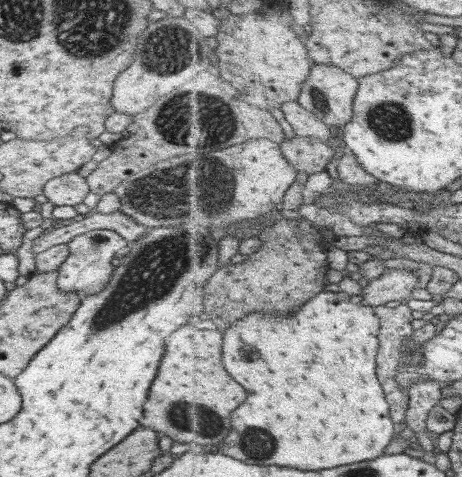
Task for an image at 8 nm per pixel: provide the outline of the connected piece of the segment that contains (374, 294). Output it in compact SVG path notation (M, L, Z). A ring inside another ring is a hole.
M389 269L381 277L365 282L363 304L378 308L381 305L407 301L413 289L419 287L417 273L407 269Z

